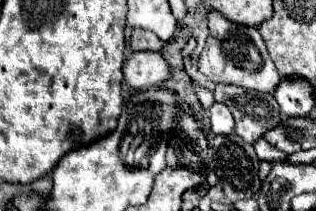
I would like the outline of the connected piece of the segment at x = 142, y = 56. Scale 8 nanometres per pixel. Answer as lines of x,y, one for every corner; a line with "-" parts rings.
140,50
132,52
124,66
126,84
136,90
148,90
170,80
170,68
160,52

